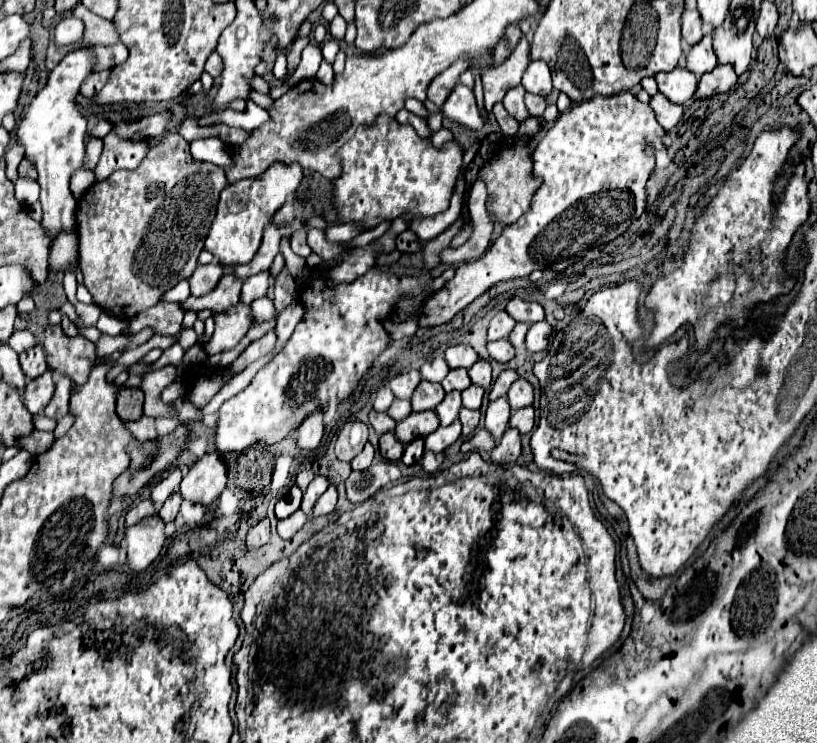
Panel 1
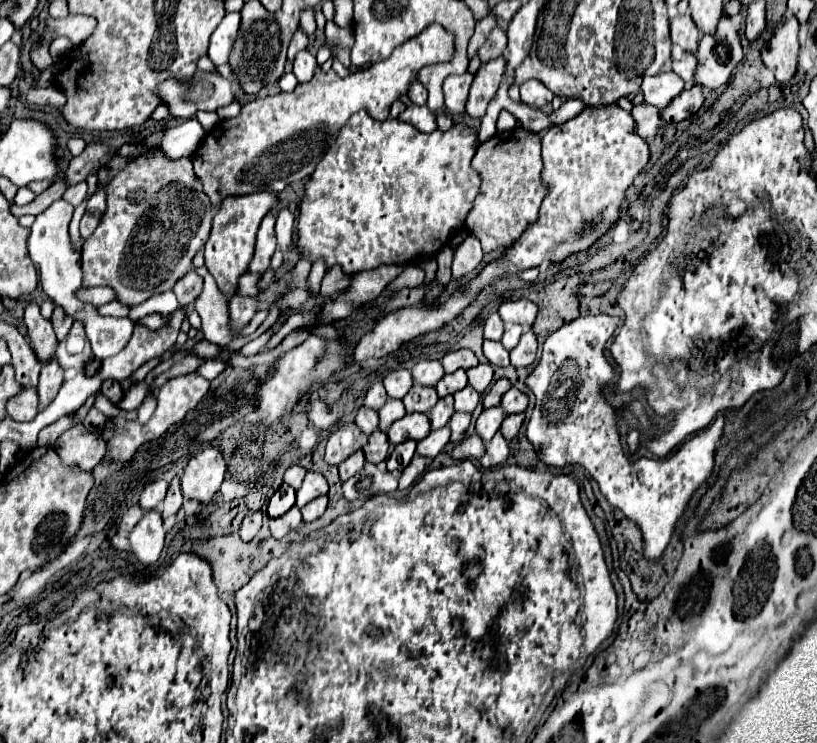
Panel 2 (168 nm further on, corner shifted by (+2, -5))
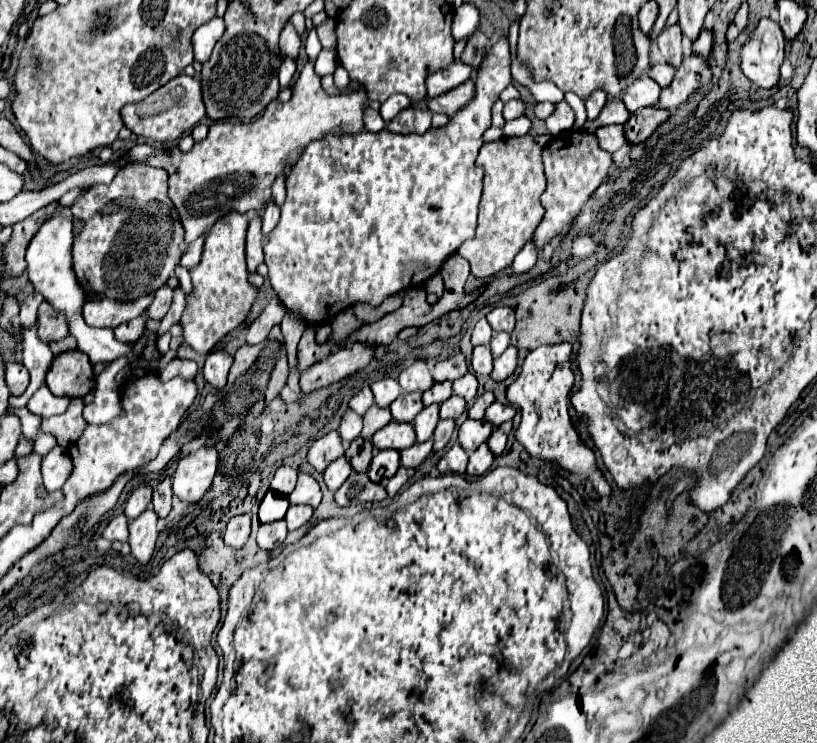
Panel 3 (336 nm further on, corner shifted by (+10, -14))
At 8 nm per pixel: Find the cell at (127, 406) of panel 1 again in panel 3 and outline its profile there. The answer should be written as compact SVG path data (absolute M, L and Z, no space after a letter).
M67 350L53 356L53 362L45 376L45 384L55 396L85 396L95 384L93 366L81 350Z

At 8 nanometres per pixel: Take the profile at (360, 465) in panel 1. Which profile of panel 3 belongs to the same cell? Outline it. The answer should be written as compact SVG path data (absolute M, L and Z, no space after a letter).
M341 456L327 466L327 470L323 472L323 478L325 478L327 488L335 492L349 478L349 474L351 474L351 464Z

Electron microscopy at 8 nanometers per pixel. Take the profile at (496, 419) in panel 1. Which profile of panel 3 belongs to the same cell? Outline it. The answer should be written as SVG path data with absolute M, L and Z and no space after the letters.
M465 420L457 430L457 438L459 438L459 444L465 448L465 452L471 454L479 448L479 444L487 442L491 432L493 432L493 426L487 420L479 420L479 422Z

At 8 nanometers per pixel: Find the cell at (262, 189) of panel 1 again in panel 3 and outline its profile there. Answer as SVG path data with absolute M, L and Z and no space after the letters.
M229 212L219 218L205 238L201 262L191 270L191 296L187 298L187 310L179 320L185 342L199 354L209 354L231 330L247 320L251 304L257 296L257 288L249 284L245 264L245 232L249 226L247 214Z

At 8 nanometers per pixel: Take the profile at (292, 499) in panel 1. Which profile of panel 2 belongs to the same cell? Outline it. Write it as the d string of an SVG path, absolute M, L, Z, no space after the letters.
M283 483L283 485L277 489L277 493L271 497L267 513L269 513L271 519L277 519L277 517L285 515L293 505L295 505L295 489L289 487L287 483Z

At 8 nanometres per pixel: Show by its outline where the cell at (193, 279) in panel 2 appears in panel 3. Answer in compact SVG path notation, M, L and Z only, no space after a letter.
M167 286L159 288L157 294L155 294L155 300L147 308L147 316L153 318L153 320L161 320L165 316L165 312L169 310L169 306L171 306L171 296L173 296L171 288L167 288Z

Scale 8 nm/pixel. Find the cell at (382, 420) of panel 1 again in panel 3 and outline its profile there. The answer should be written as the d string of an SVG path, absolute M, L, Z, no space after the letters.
M347 410L341 418L341 426L339 426L339 436L343 440L345 446L349 446L359 434L361 434L361 428L363 428L363 420L361 416L357 416L353 410Z

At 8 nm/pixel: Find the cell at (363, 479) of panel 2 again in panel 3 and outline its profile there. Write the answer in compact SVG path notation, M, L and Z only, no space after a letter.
M351 472L345 484L335 492L335 502L339 506L355 506L363 502L379 502L385 500L387 492L383 484L371 482L365 472Z

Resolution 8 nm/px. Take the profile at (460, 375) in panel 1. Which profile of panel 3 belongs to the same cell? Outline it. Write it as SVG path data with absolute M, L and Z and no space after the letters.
M451 382L433 384L429 390L423 392L423 404L425 404L425 406L429 406L429 404L433 404L433 402L441 404L441 402L445 402L451 394L453 394L453 392L451 392Z

